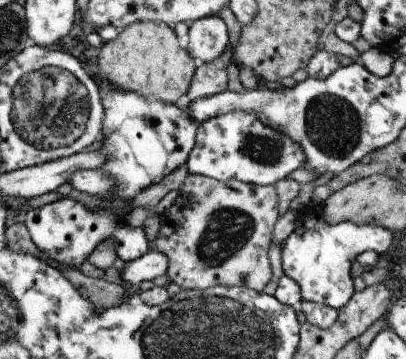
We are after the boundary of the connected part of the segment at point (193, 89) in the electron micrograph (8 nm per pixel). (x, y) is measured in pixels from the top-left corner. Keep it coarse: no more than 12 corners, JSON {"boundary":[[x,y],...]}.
{"boundary":[[199,63],[186,93],[190,101],[227,90],[227,70]]}

